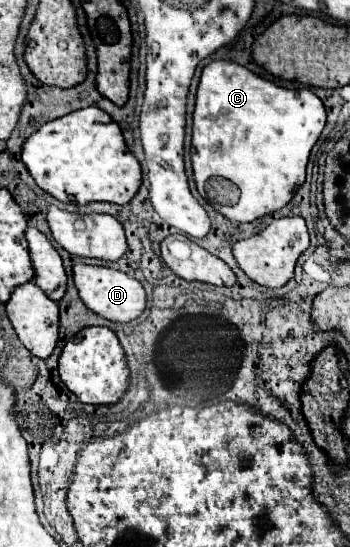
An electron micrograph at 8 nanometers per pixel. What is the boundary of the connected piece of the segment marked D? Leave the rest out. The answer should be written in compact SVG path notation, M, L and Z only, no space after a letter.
M76 264L72 272L82 302L102 318L108 318L112 322L130 322L142 314L146 306L146 292L136 278L120 270L112 270L106 266L90 266L90 264Z

